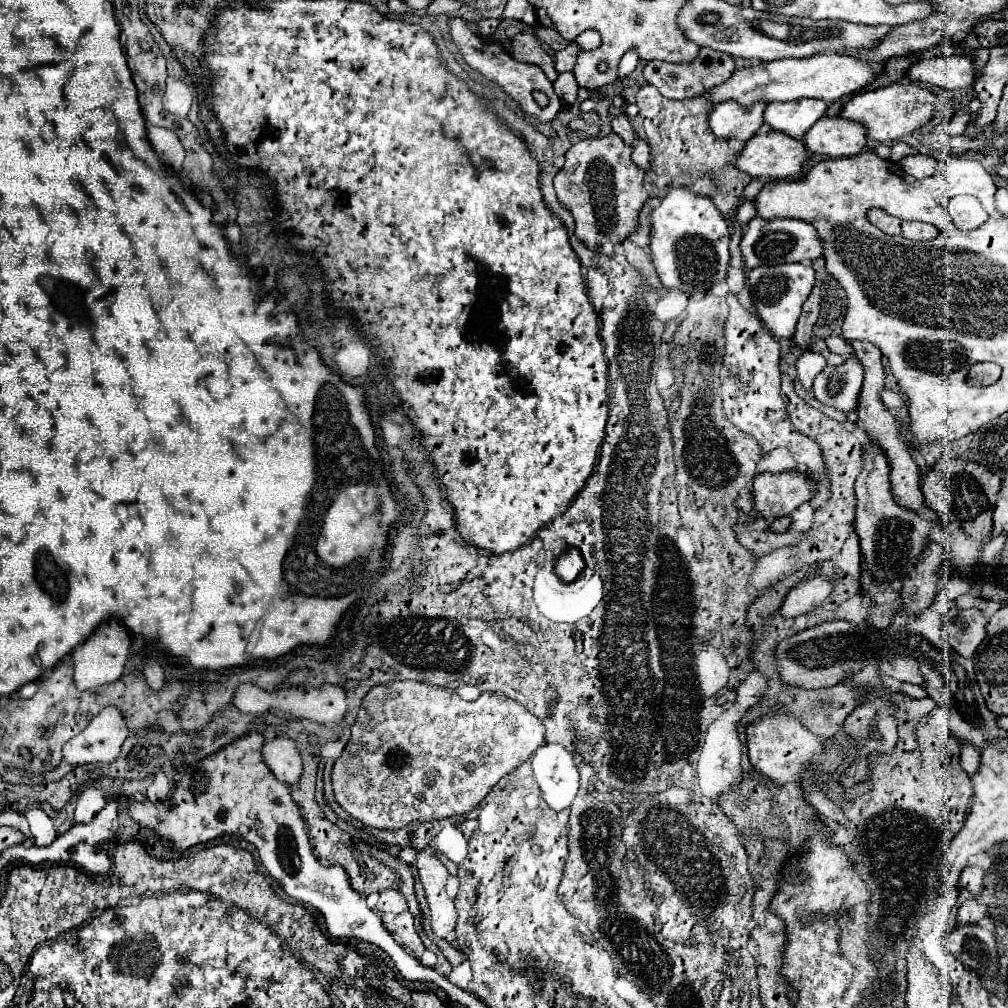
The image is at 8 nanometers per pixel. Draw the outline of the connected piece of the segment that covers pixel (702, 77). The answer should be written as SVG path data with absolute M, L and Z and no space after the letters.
M701 47L699 55L695 61L691 63L665 63L665 61L649 61L645 63L643 75L647 79L647 83L655 85L663 97L673 99L673 101L685 101L685 99L693 99L703 95L705 91L709 91L711 87L717 87L719 83L725 83L735 71L735 63L731 55L723 55L719 51L713 51L709 47Z

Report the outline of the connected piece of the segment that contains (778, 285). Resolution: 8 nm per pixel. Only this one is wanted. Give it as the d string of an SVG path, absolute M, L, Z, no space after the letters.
M789 263L779 267L755 267L749 275L749 287L757 305L757 313L763 319L765 327L775 335L783 339L791 339L795 335L795 325L801 315L801 305L809 297L813 289L815 271L809 263Z

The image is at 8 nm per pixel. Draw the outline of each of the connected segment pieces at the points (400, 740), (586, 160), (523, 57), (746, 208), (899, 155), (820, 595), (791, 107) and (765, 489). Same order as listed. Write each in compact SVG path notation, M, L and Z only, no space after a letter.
M393 681L387 685L377 685L365 695L361 709L359 709L359 715L357 715L357 721L351 727L351 739L345 745L341 757L333 765L333 791L335 791L337 801L341 803L341 807L349 815L357 817L363 825L379 827L379 829L401 829L413 821L429 821L429 819L445 819L445 817L453 817L453 815L465 815L465 813L473 811L483 801L483 797L491 791L491 787L501 777L505 777L507 773L517 769L543 741L545 741L543 723L531 711L527 711L523 705L519 705L517 701L513 701L505 695L485 691L475 701L465 701L453 689L431 687L429 683L419 683L419 681Z
M611 133L607 137L599 137L599 139L585 139L581 143L573 145L567 151L565 165L555 175L555 191L557 191L557 197L573 213L577 237L589 249L593 249L597 253L603 253L603 255L613 255L613 247L619 241L627 239L635 231L637 219L639 219L639 211L645 205L645 201L649 199L649 193L647 193L647 189L643 185L645 171L631 161L631 151L633 151L631 145L627 145L615 133Z
M531 29L521 31L511 45L511 55L517 61L525 61L525 63L533 63L537 67L541 67L545 71L545 75L549 77L549 81L557 79L557 71L555 71L555 61L547 55L547 51L539 45L535 33Z
M755 199L751 201L743 201L739 205L739 223L747 223L751 217L755 217Z
M899 141L899 143L895 143L893 149L891 149L891 161L901 161L903 157L907 157L907 155L915 155L915 153L919 153L915 147L911 147L911 145Z
M811 577L793 587L781 607L783 617L799 617L817 607L831 595L831 583L825 577Z
M797 99L791 103L769 103L765 111L765 123L775 131L789 137L803 139L807 129L825 115L827 103L821 99Z
M781 471L757 473L753 483L755 509L765 517L791 515L799 505L811 501L817 493L817 483L809 473Z

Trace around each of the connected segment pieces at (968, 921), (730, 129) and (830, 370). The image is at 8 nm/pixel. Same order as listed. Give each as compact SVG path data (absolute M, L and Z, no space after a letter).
M969 899L959 907L957 921L961 925L977 925L987 915L989 915L989 911L987 911L987 907L983 903L979 903L977 899Z
M719 103L711 113L711 131L719 139L737 137L741 141L751 139L763 125L763 111L767 103L755 103L755 107L739 107L739 103Z
M851 349L847 351L847 359L843 365L839 367L825 367L813 381L813 393L815 397L831 407L837 407L845 413L857 409L859 403L859 391L861 391L861 383L863 383L863 365L859 363L859 359L855 359L855 355L851 355Z

